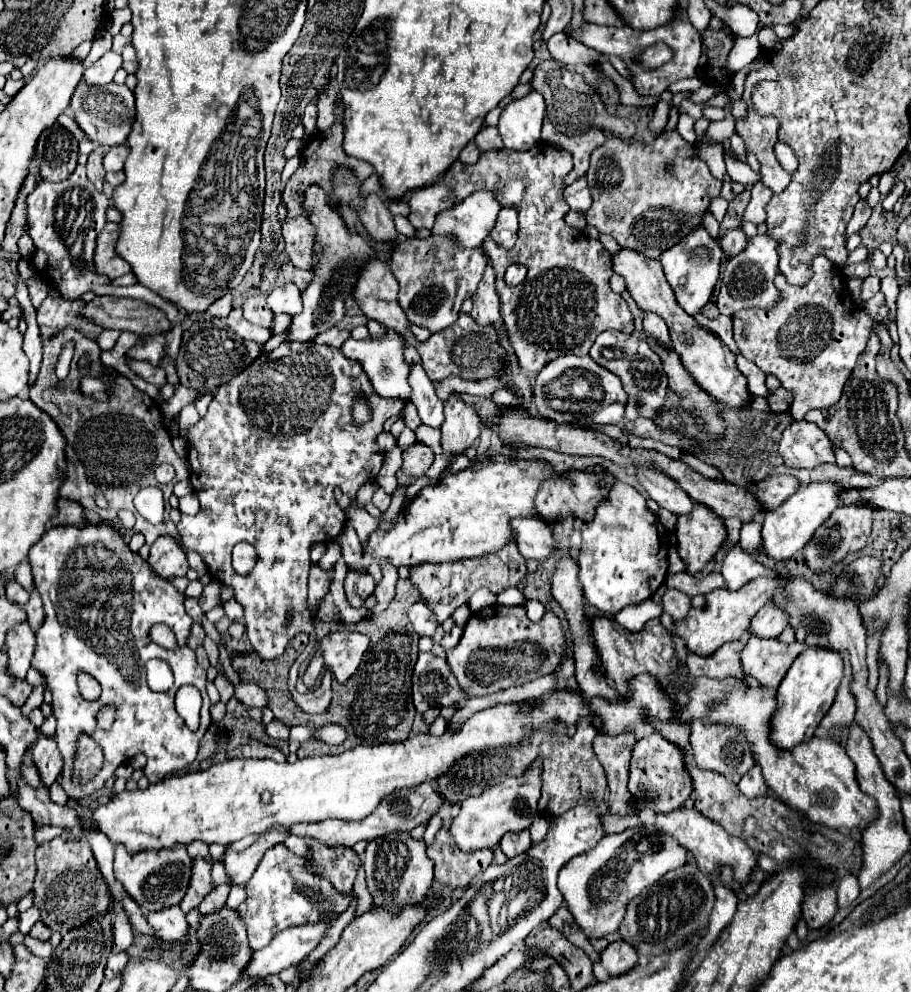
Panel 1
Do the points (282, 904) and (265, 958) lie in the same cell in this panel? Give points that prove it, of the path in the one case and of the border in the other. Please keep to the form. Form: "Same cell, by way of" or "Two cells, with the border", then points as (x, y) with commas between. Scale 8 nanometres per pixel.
Two cells, with the border (252, 951), (268, 946), (278, 933), (293, 926), (313, 925), (314, 923), (321, 923), (324, 919), (330, 920)

